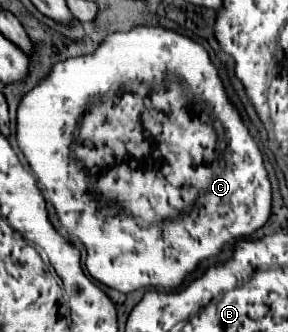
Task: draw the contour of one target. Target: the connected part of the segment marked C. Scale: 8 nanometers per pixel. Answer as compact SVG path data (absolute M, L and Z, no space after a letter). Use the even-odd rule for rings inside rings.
M135 27L127 33L113 33L95 51L95 55L75 57L75 59L67 59L63 63L57 63L53 67L51 75L39 87L35 87L31 93L27 93L19 105L19 111L17 111L17 145L23 151L39 187L45 191L45 195L53 203L61 227L65 227L75 237L79 237L79 241L85 245L85 249L87 249L85 265L87 265L87 271L91 273L91 277L95 277L99 283L103 283L111 289L117 289L121 293L131 293L131 291L141 289L141 287L173 289L173 287L181 285L185 275L195 271L199 261L217 255L225 245L233 245L235 241L249 237L259 227L263 227L269 219L271 183L269 183L267 171L263 167L263 157L261 157L257 143L247 133L247 127L243 125L237 109L229 103L225 89L223 89L223 83L217 75L217 69L209 61L207 51L199 43L195 43L193 39L189 39L185 35L177 35L175 31L169 31L169 29ZM153 81L163 81L163 85L151 89L149 83L153 83ZM133 83L141 83L147 89L141 93L131 93ZM149 119L165 119L159 125L161 131L151 131ZM217 123L221 123L221 127L225 129L225 147L223 147L223 153L219 151L219 155L223 159L221 167L219 167L219 161L215 157Z

